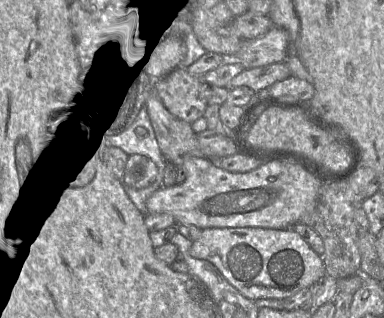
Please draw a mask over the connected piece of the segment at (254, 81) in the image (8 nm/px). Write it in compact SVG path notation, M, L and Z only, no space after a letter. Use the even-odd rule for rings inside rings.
M284 62L273 63L261 67L245 69L237 74L226 86L228 90L246 86L255 93L266 91L276 82L292 76L289 67Z

